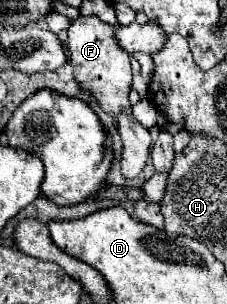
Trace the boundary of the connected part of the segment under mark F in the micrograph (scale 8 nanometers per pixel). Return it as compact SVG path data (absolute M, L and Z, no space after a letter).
M78 17L68 27L68 51L70 51L70 65L74 69L74 79L78 87L90 93L98 105L118 121L118 115L132 117L128 93L132 89L132 71L130 71L130 55L124 53L112 35L112 27L98 17Z

